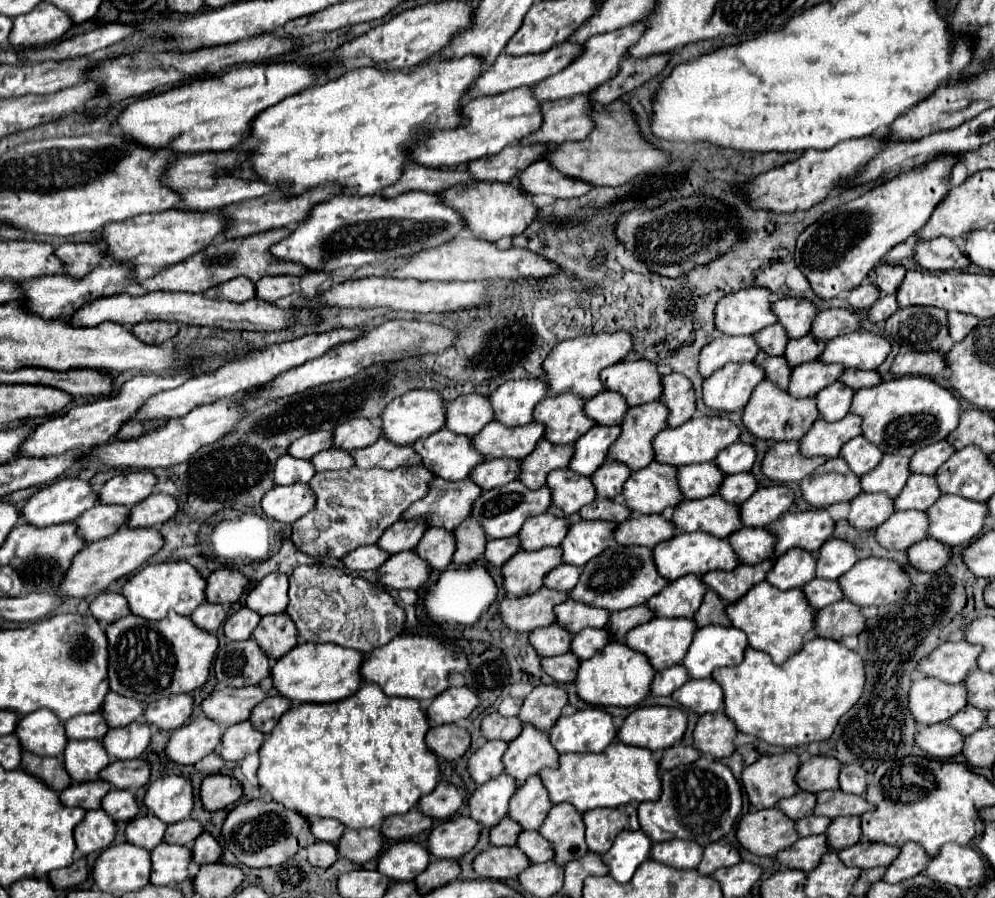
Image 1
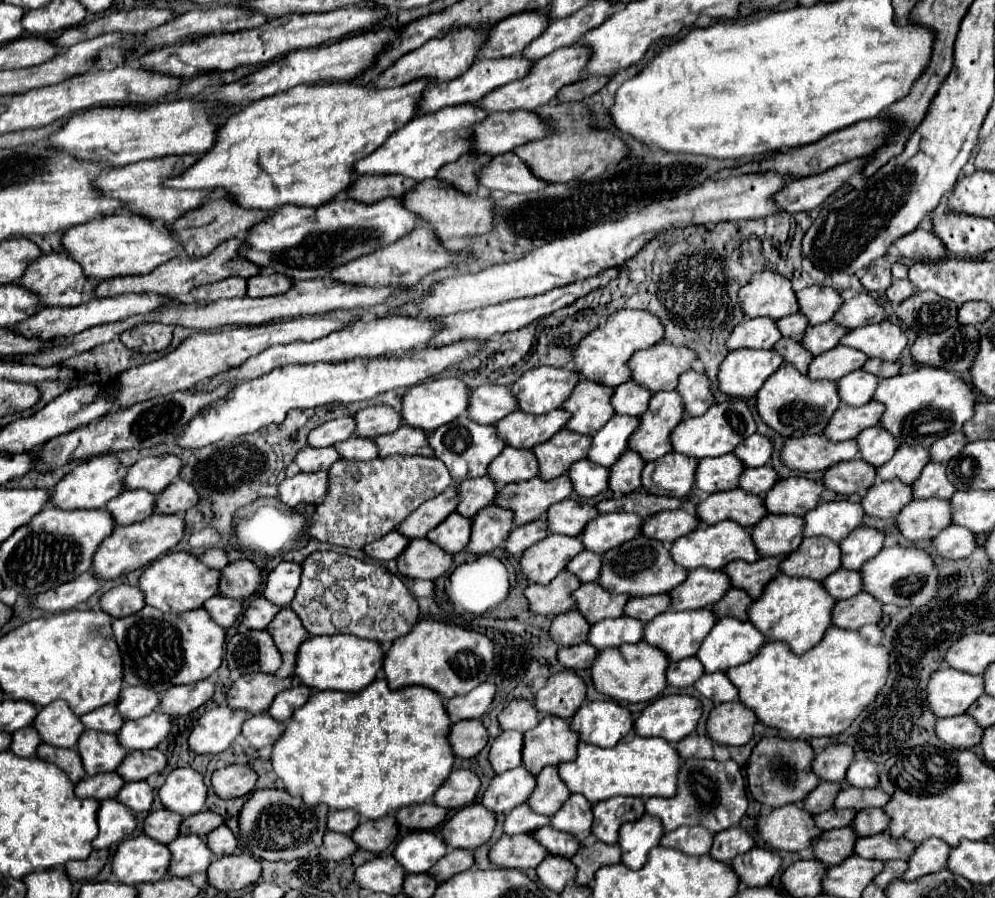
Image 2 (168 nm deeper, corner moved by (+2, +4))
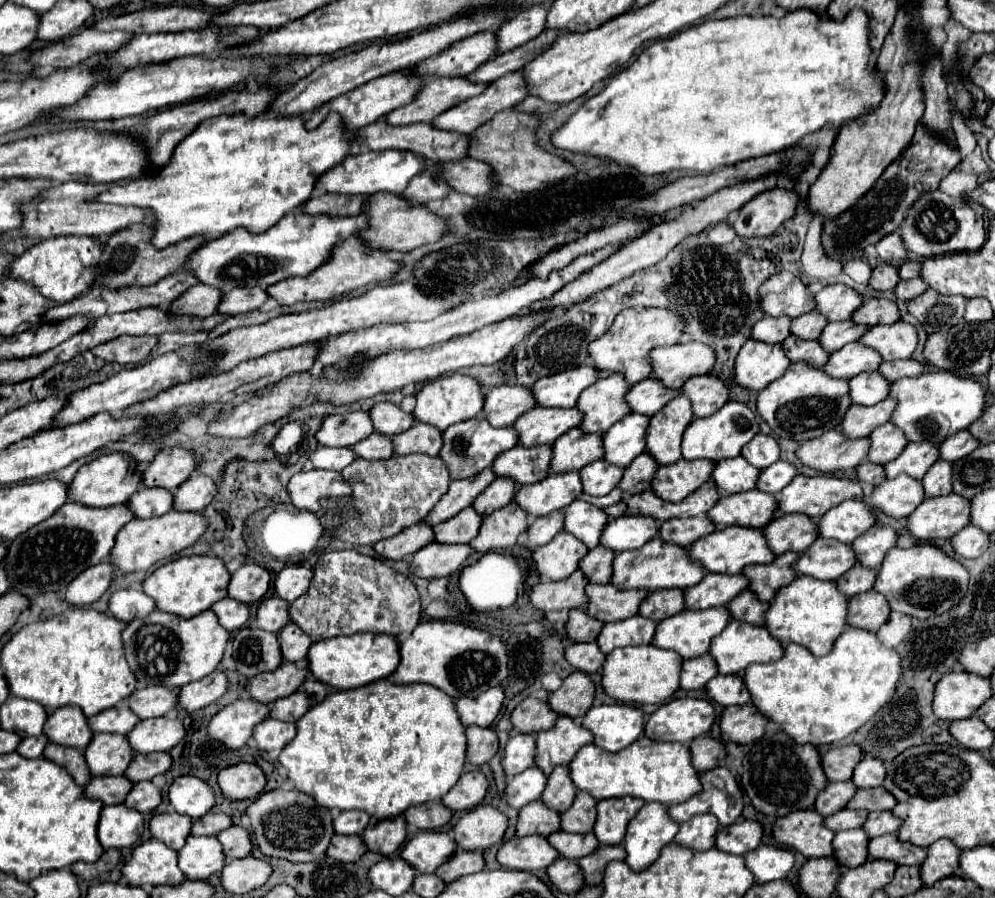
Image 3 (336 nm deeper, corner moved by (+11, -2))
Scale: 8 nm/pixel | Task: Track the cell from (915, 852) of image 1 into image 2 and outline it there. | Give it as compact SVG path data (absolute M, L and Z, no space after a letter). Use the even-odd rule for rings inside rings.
M929 838L921 844L917 844L915 852L911 854L909 858L909 866L905 870L905 874L901 876L901 880L905 882L911 882L911 880L917 880L919 876L927 876L931 872L939 872L945 868L947 864L947 852L951 848L947 844L943 844L943 840L935 840L935 838Z

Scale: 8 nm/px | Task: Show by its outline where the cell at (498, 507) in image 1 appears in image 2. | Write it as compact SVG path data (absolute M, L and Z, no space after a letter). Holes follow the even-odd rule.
M567 474L549 482L535 476L525 482L499 484L493 504L513 512L513 526L523 526L533 520L539 520L551 504L561 502L571 494L573 488L567 480Z

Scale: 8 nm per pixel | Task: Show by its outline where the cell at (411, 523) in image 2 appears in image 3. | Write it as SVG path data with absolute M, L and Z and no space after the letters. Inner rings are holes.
M488 466L486 470L478 472L472 478L452 480L450 490L442 496L438 506L434 506L430 518L426 518L426 524L436 526L438 522L444 522L444 520L452 518L454 514L458 514L460 510L472 506L472 502L478 498L478 494L482 494L492 484L494 478L496 478L496 474L494 474L492 466Z

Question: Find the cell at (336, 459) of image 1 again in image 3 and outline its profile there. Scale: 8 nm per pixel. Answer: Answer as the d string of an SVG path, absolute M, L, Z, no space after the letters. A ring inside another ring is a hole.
M380 432L370 434L370 438L358 442L352 446L358 454L358 458L366 458L366 460L380 460L380 458L390 458L394 456L394 444L390 436L384 436Z

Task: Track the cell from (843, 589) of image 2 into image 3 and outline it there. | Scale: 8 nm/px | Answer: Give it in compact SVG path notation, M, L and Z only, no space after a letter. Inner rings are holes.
M858 564L858 566L850 568L850 572L842 574L842 578L836 580L836 582L838 582L842 594L846 594L846 596L854 596L854 594L866 592L866 590L872 590L874 580L876 580L876 574L878 574L876 570Z

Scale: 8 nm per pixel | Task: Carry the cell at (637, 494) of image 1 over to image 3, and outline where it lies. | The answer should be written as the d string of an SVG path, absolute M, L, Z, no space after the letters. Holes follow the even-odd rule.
M678 460L678 464L662 466L656 472L652 482L652 490L670 502L680 502L694 490L698 490L704 482L710 480L716 462L706 460Z

